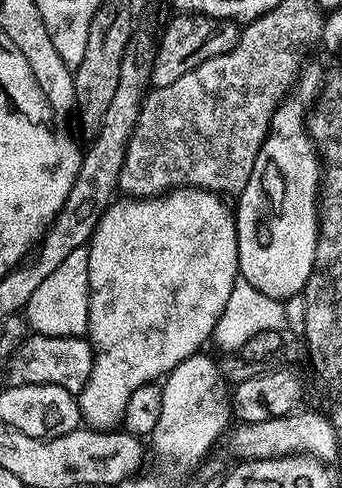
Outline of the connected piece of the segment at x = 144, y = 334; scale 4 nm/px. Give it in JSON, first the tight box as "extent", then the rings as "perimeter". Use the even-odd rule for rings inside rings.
{"extent":[78,186,240,430],"perimeter":[[[177,186],[158,196],[142,196],[139,198],[116,198],[102,214],[98,226],[94,230],[87,245],[89,254],[89,316],[86,339],[92,346],[92,369],[84,388],[78,393],[80,414],[83,423],[97,430],[112,430],[116,424],[125,419],[130,402],[130,394],[138,390],[138,386],[150,384],[167,377],[186,358],[197,355],[204,343],[209,343],[212,331],[216,329],[218,318],[222,318],[222,310],[226,310],[226,302],[230,298],[230,290],[234,290],[234,282],[240,276],[238,262],[238,234],[236,233],[236,214],[233,205],[227,204],[225,197],[207,188],[189,188]]]}

